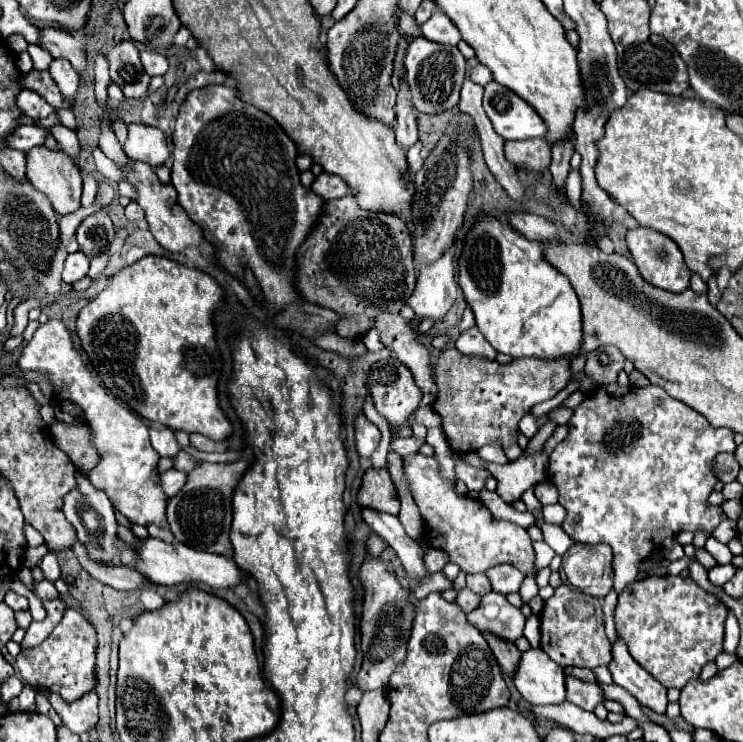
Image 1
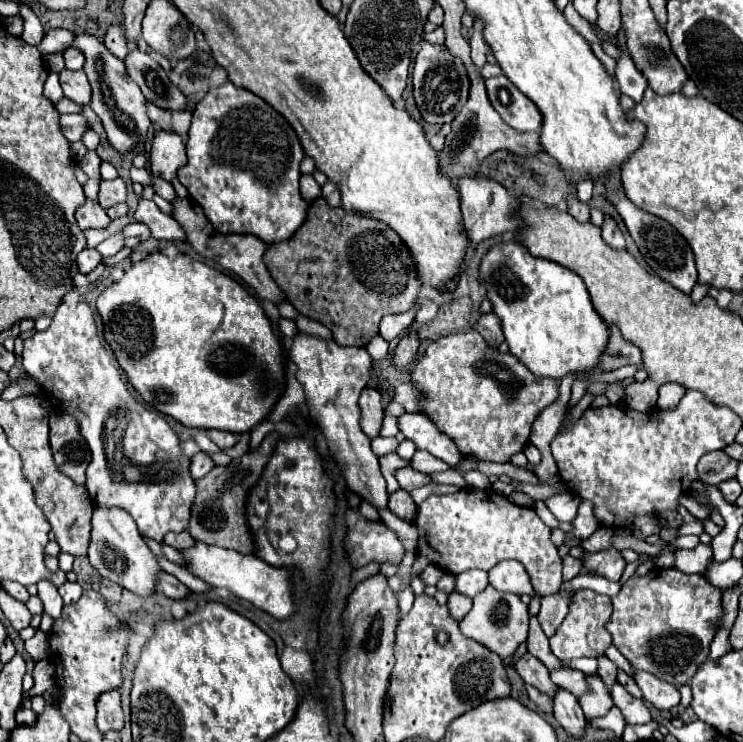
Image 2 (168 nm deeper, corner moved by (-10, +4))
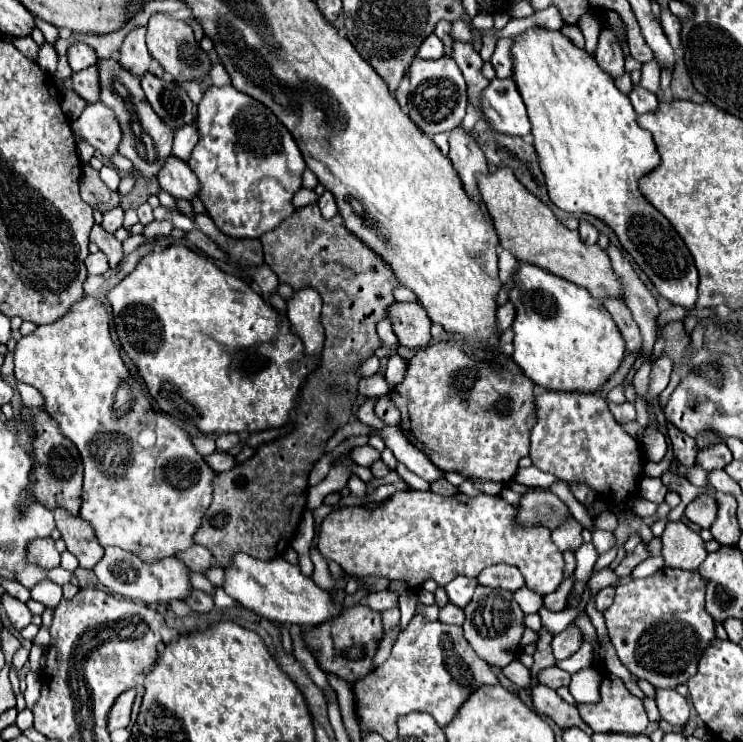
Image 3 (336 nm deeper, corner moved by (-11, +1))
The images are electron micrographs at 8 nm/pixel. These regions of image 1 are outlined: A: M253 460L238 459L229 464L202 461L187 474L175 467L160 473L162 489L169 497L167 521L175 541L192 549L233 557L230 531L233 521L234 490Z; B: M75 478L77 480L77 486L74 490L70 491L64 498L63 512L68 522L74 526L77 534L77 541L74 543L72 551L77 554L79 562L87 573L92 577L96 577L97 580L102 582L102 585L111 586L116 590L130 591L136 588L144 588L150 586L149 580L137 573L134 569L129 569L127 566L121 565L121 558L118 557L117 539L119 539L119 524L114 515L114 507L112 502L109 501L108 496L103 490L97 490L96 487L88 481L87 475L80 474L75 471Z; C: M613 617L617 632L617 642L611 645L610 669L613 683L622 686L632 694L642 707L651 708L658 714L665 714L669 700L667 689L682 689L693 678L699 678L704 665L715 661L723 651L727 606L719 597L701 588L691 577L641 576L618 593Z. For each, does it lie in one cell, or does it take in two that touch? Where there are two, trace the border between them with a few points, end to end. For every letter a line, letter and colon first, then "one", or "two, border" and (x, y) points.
A: two, border (188, 474), (179, 491), (169, 499)
B: two, border (77, 541), (83, 546), (86, 554), (91, 559), (112, 566), (120, 565)
C: two, border (618, 638), (626, 646), (629, 654), (666, 689)

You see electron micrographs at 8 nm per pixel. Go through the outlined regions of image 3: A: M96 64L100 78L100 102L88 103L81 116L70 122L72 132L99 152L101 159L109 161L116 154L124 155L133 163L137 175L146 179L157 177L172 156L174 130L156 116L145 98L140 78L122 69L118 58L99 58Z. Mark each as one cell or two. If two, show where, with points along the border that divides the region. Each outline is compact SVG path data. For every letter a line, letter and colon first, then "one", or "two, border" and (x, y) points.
A: two, border (100, 102), (104, 102), (113, 110), (121, 127), (121, 142), (118, 145), (118, 153)

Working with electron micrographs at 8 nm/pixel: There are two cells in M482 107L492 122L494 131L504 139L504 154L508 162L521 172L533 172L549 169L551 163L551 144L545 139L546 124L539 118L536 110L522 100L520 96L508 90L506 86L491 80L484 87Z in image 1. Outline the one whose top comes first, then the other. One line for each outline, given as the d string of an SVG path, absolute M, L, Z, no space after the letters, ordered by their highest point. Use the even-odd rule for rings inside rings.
M494 79L483 88L482 107L504 141L545 138L546 124L528 102Z
M532 138L520 141L505 141L504 154L508 162L521 172L549 169L551 163L551 144L545 138Z

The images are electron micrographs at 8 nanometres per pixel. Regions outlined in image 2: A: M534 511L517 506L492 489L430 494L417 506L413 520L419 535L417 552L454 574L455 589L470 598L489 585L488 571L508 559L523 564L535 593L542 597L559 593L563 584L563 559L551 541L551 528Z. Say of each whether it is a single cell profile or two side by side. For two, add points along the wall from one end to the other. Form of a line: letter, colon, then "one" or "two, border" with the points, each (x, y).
A: two, border (487, 571), (471, 568), (455, 575)

